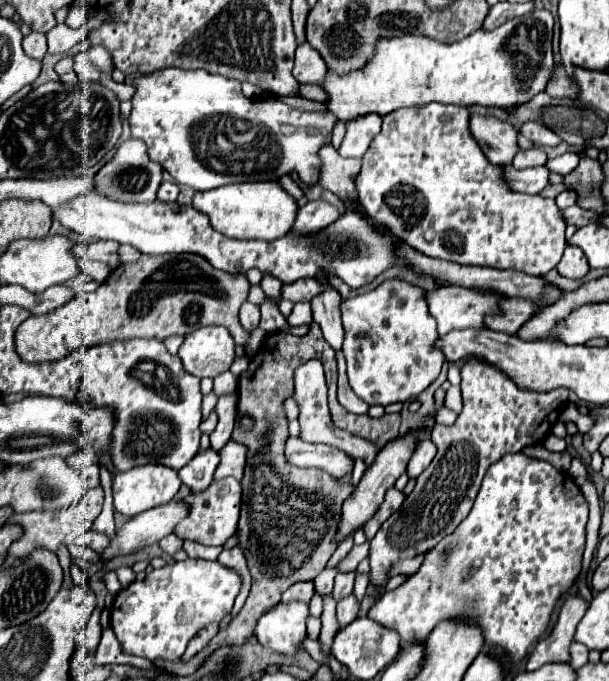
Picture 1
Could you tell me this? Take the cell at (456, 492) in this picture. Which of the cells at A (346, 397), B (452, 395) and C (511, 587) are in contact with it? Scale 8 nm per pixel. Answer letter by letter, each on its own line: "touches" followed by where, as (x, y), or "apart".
A: apart
B: touches (462, 399)
C: touches (475, 498)

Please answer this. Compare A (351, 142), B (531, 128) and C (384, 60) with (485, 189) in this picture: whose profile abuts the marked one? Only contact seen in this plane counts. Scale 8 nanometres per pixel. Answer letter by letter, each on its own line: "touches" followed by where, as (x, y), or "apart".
A: touches (372, 138)
B: apart
C: touches (424, 106)

